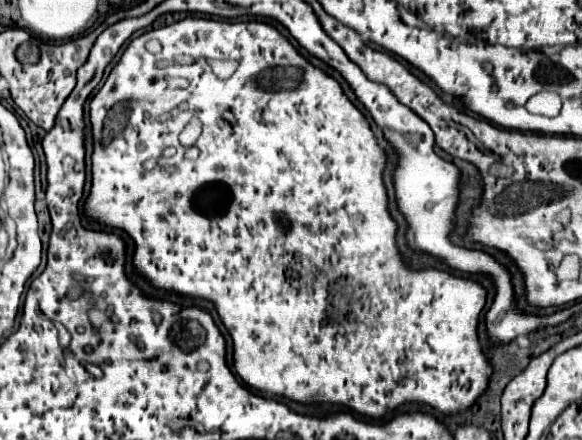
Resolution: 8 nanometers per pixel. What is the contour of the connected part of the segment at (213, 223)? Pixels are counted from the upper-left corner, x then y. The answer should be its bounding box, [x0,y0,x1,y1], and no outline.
[84,16,494,420]

